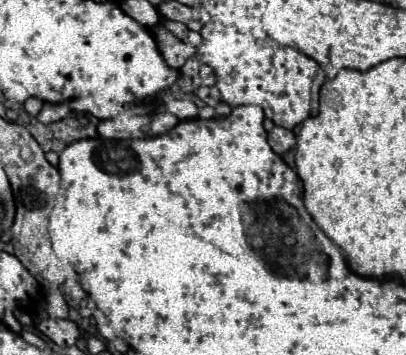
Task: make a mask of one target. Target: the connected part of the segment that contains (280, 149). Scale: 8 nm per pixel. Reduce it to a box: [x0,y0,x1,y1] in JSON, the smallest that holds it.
[268,127,294,155]

